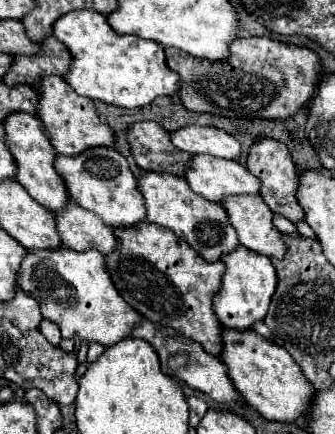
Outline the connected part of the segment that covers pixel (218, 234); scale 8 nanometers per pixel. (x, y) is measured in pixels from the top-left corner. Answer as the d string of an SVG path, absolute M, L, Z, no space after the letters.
M144 173L138 183L146 199L146 211L148 211L146 221L174 231L204 261L216 263L240 245L234 227L228 223L228 213L224 211L224 207L206 201L202 195L194 193L184 177L176 177L170 173Z

